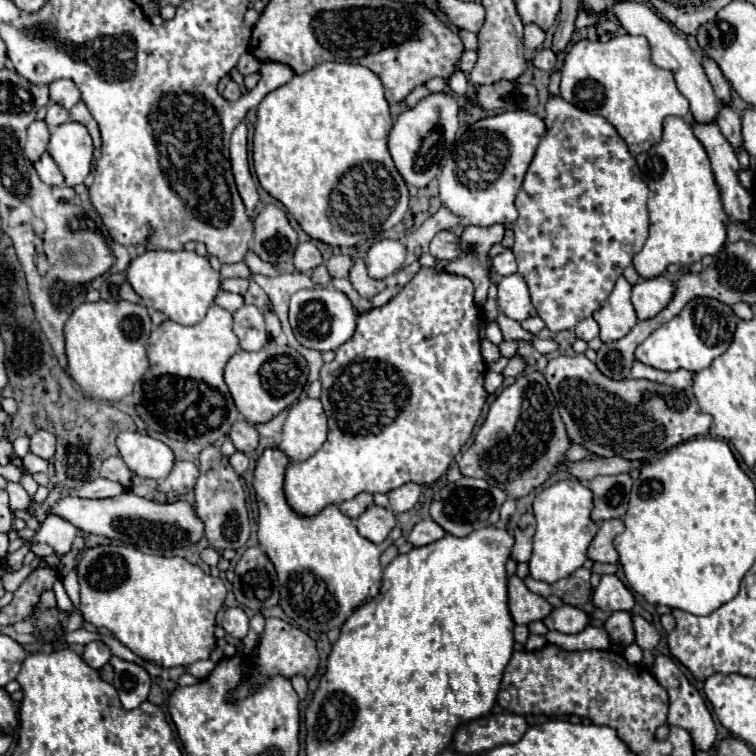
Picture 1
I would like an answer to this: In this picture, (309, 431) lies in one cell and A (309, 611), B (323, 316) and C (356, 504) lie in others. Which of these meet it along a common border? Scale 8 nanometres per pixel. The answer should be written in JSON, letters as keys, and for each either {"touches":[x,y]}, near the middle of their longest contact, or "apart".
{"A":{"touches":[284,453]},"B":"apart","C":"apart"}

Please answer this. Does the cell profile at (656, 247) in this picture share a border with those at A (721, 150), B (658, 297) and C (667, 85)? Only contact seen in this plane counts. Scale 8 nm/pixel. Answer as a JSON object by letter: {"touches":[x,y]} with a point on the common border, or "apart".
{"A":{"touches":[711,169]},"B":{"touches":[652,277]},"C":{"touches":[661,132]}}

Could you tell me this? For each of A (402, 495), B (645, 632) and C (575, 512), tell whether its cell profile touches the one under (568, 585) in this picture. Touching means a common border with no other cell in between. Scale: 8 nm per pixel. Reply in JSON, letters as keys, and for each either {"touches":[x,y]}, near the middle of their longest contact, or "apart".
{"A":"apart","B":"apart","C":{"touches":[554,581]}}

